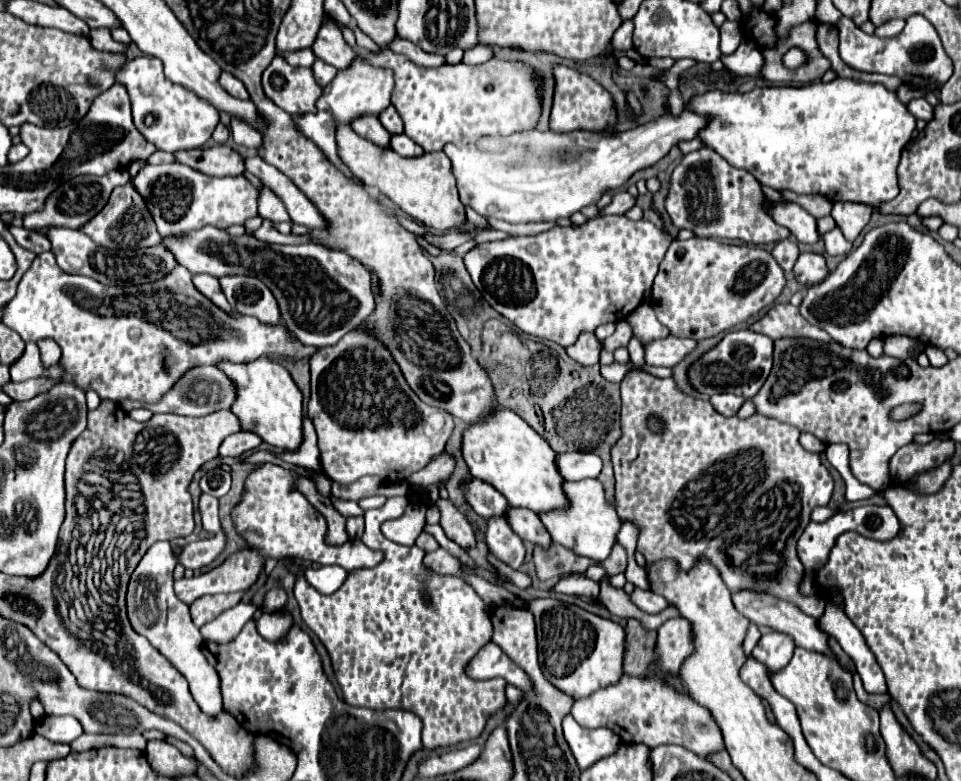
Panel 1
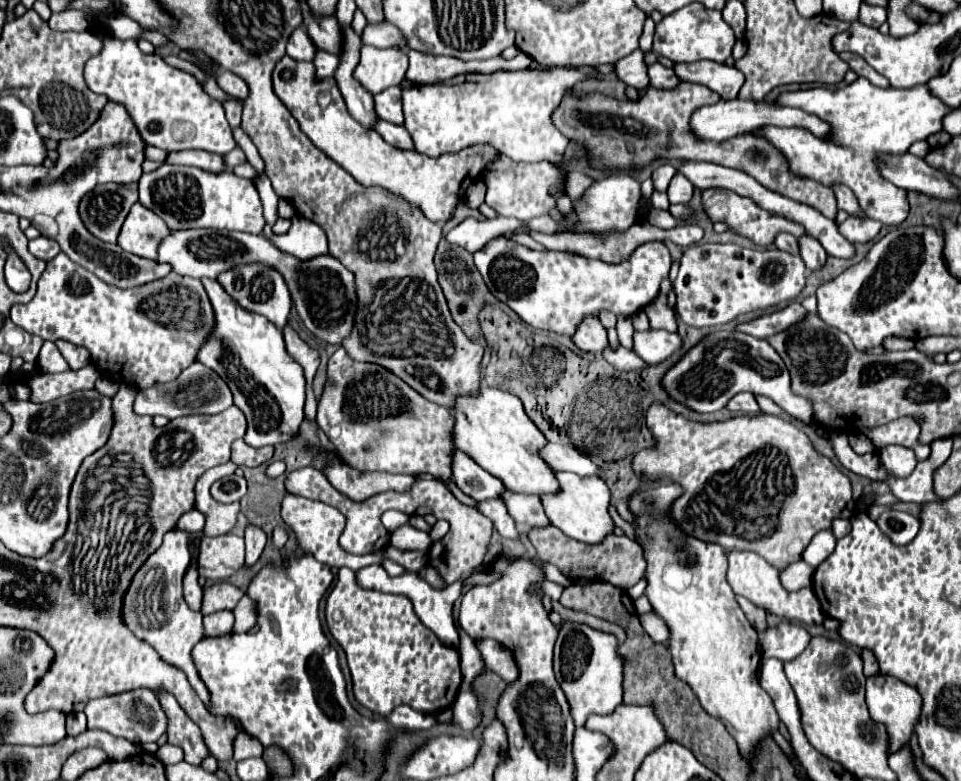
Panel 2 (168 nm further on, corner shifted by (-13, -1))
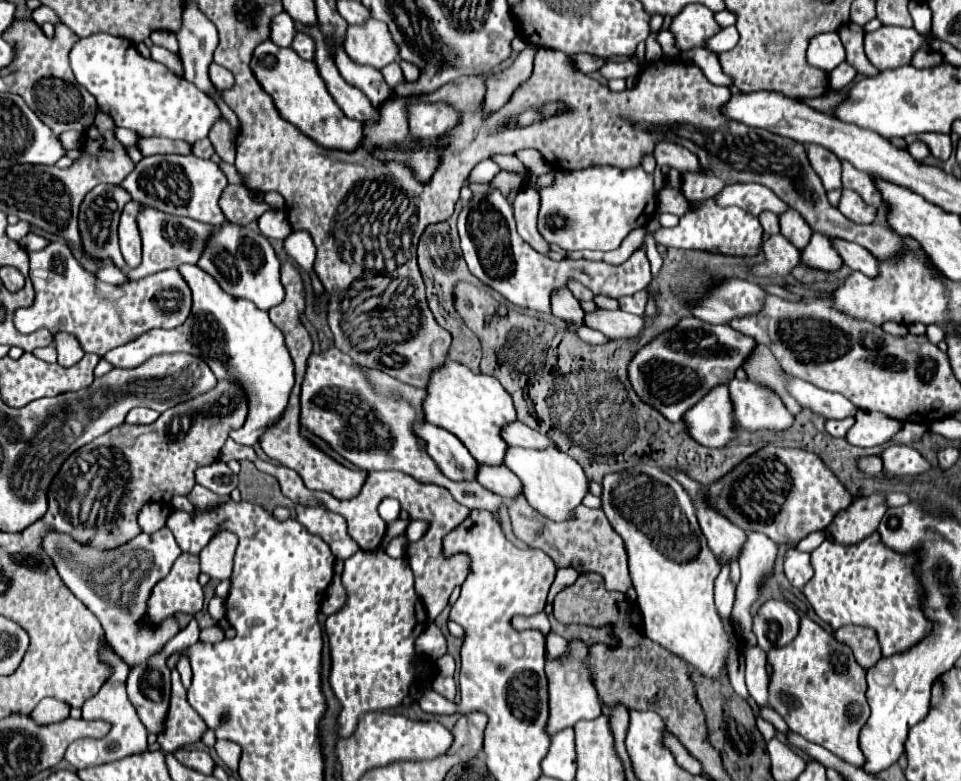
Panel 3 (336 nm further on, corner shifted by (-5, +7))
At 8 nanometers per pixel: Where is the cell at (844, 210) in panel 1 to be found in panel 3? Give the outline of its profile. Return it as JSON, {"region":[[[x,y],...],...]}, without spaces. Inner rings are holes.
{"region":[[[809,145],[807,155],[811,161],[811,167],[821,177],[825,191],[843,189],[843,185],[841,185],[841,163],[833,153],[829,153],[827,149],[823,149],[819,145]]]}

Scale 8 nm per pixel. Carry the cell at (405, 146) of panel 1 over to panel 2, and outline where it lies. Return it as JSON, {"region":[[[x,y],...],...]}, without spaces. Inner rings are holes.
{"region":[[[377,119],[377,125],[373,125],[373,129],[393,147],[397,149],[413,149],[413,141],[411,141],[411,135],[407,133],[407,129],[403,125],[393,125],[389,121],[383,121],[383,119]]]}

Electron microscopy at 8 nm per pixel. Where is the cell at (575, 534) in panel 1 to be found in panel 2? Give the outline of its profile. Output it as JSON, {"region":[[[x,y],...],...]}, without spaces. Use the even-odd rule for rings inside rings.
{"region":[[[555,471],[555,477],[561,485],[557,493],[543,493],[541,503],[549,517],[549,523],[559,527],[565,535],[583,541],[583,543],[601,543],[605,535],[613,531],[613,519],[607,513],[611,493],[603,479],[599,477],[577,477],[575,473]]]}

